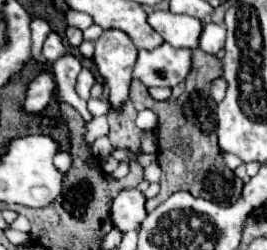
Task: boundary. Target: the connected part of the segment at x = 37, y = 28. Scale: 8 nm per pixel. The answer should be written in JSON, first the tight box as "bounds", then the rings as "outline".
{"bounds":[30,19,50,61],"outline":[[[32,19],[30,27],[32,27],[32,41],[34,41],[34,57],[38,61],[38,59],[42,59],[40,49],[42,49],[42,43],[44,43],[50,27],[48,27],[48,23],[44,23],[44,19]]]}

